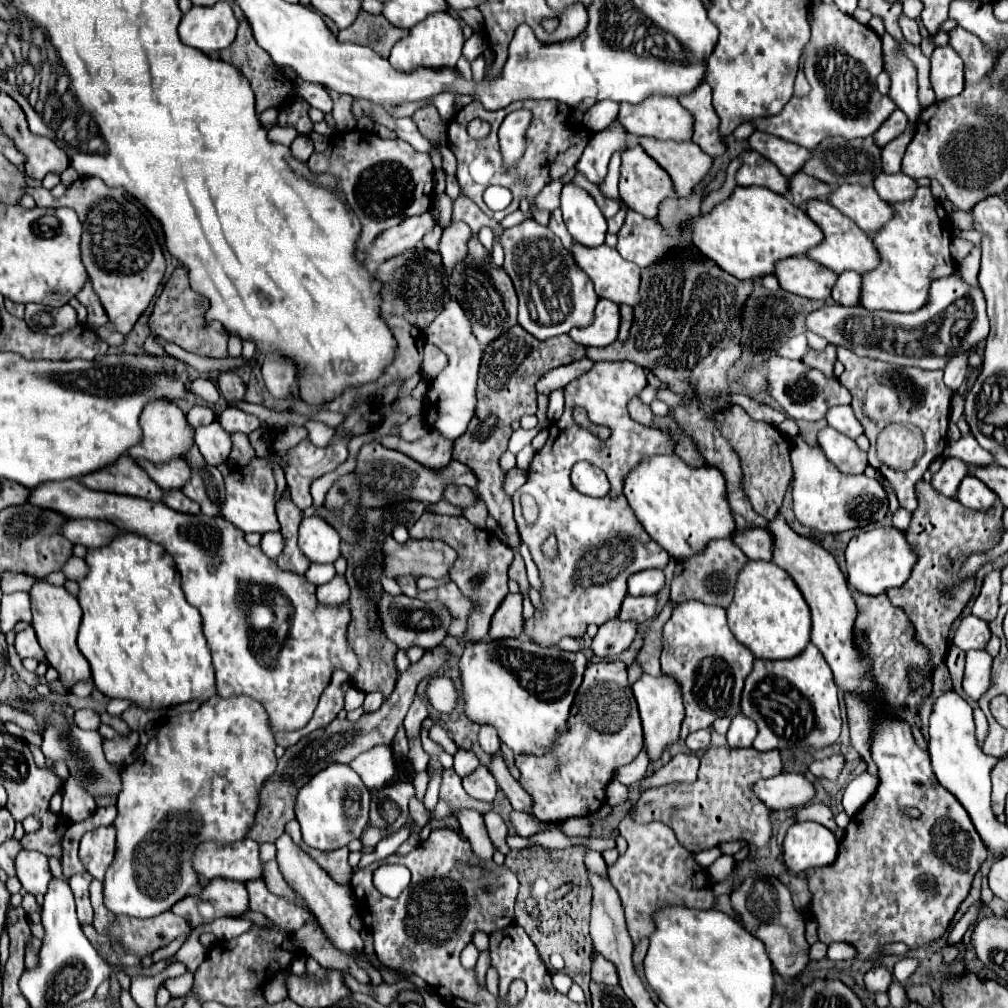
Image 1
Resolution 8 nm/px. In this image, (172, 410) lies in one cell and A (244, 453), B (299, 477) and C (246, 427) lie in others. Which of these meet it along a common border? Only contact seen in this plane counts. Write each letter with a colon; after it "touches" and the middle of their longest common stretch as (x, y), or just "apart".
A: apart
B: apart
C: apart

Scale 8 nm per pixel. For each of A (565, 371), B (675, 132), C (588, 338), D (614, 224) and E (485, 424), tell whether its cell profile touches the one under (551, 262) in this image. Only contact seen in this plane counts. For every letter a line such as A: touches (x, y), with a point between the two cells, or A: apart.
A: apart
B: apart
C: touches (591, 323)
D: apart
E: touches (538, 338)

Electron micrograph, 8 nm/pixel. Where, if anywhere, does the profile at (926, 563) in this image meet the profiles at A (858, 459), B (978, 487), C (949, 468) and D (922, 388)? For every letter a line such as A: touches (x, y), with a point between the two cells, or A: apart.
A: apart
B: touches (971, 508)
C: touches (941, 493)
D: touches (915, 494)

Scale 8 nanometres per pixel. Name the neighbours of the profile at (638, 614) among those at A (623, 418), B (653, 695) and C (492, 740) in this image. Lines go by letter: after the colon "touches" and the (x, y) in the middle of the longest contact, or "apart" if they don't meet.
A: touches (621, 605)
B: apart
C: apart

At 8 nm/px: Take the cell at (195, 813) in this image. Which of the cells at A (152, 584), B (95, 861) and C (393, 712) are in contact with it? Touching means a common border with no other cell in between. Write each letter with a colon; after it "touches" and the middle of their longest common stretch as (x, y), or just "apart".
A: touches (207, 700)
B: touches (114, 851)
C: touches (258, 794)

